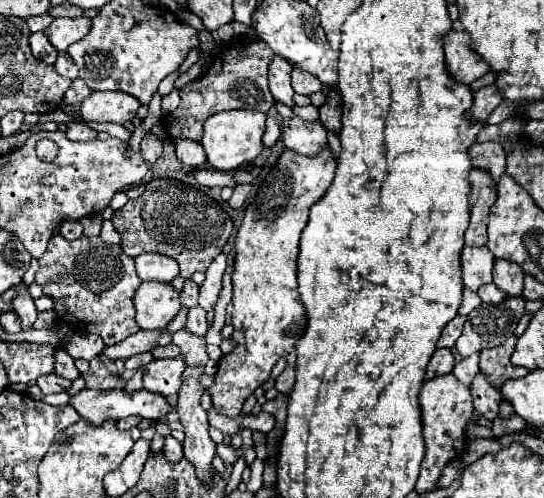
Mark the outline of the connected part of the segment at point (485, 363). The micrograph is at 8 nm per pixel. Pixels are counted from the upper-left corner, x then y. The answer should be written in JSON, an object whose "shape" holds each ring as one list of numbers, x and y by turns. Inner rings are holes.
{"shape":[[510,337,500,347,484,349,484,353,480,353,480,373,496,389,500,389,510,379,520,379,520,377,528,375,528,371,524,367,516,367,510,363,514,345,516,345,516,337]]}

